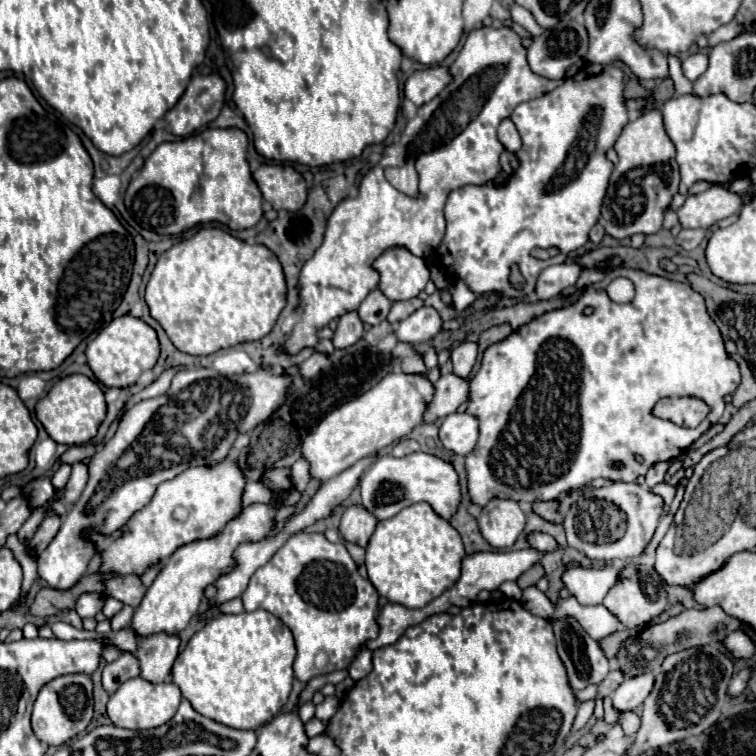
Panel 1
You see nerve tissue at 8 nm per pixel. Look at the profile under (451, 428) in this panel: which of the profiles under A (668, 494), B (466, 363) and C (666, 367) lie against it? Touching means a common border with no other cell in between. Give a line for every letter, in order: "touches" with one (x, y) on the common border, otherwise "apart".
A: apart
B: apart
C: touches (478, 431)

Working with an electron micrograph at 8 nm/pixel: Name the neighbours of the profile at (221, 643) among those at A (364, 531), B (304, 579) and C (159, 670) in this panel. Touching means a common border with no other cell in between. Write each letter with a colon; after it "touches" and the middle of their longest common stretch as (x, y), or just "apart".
A: apart
B: touches (287, 627)
C: touches (172, 665)

